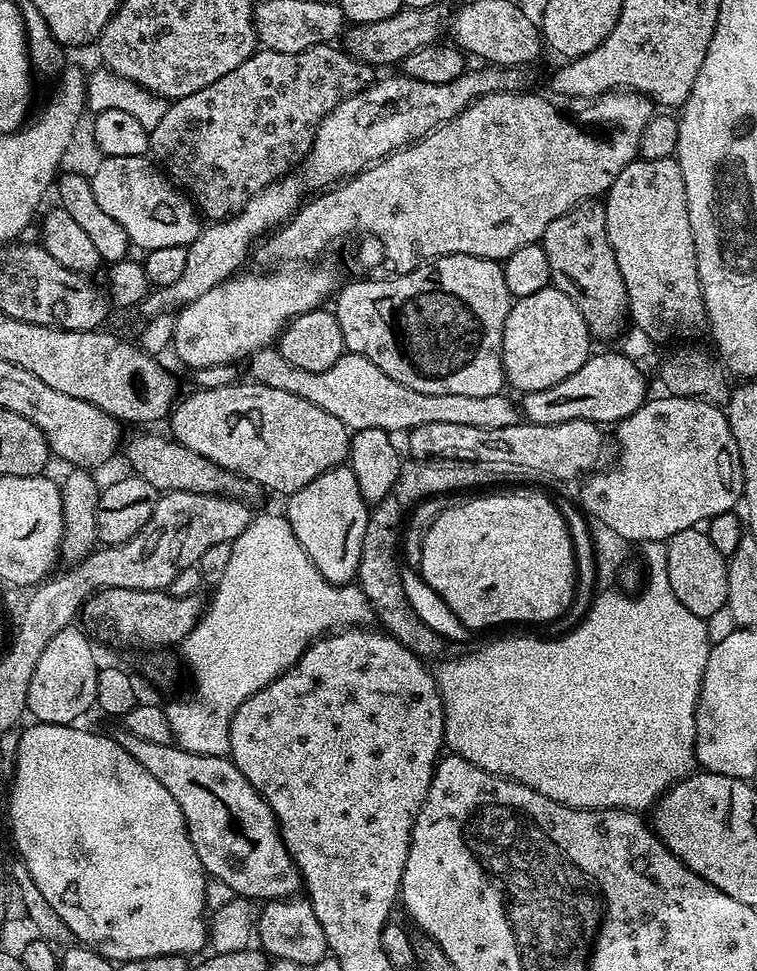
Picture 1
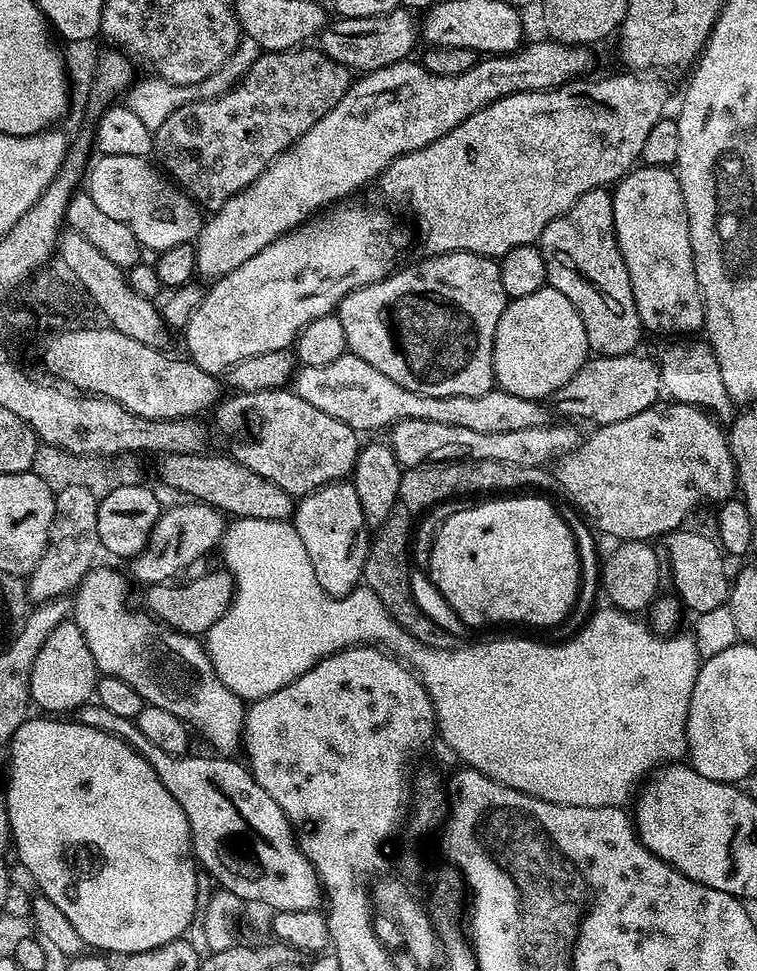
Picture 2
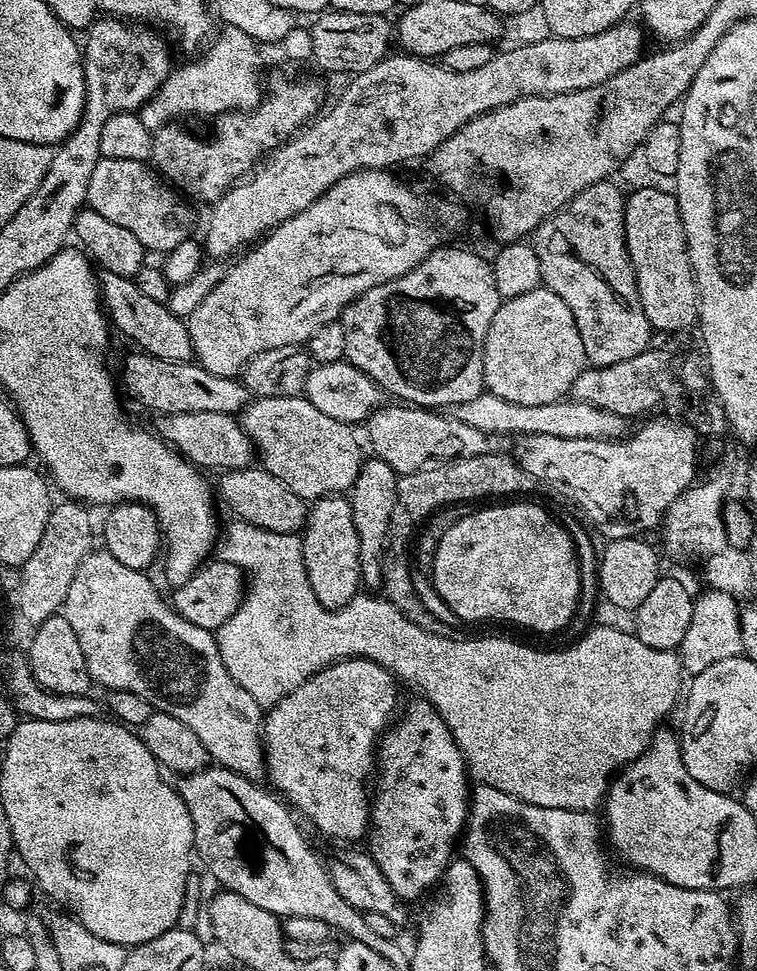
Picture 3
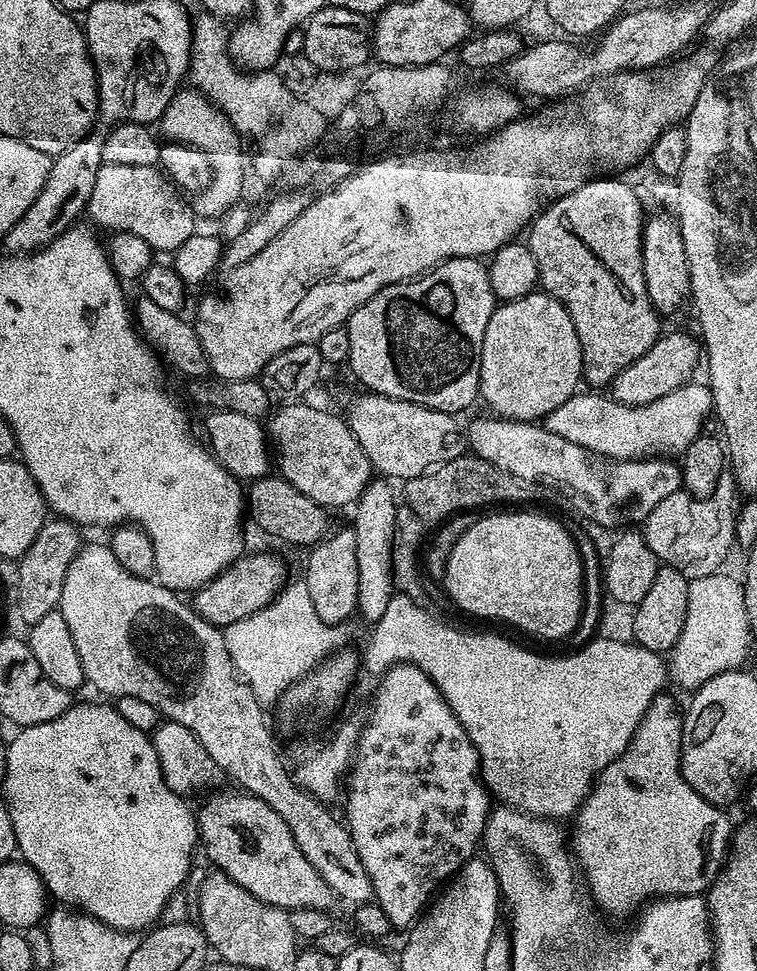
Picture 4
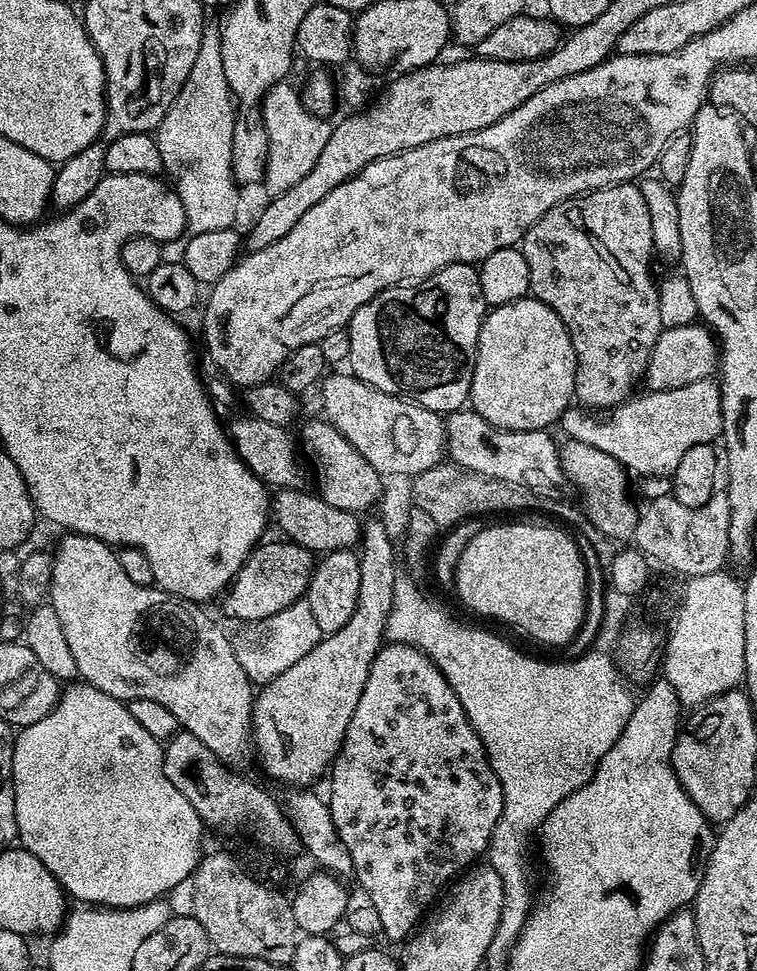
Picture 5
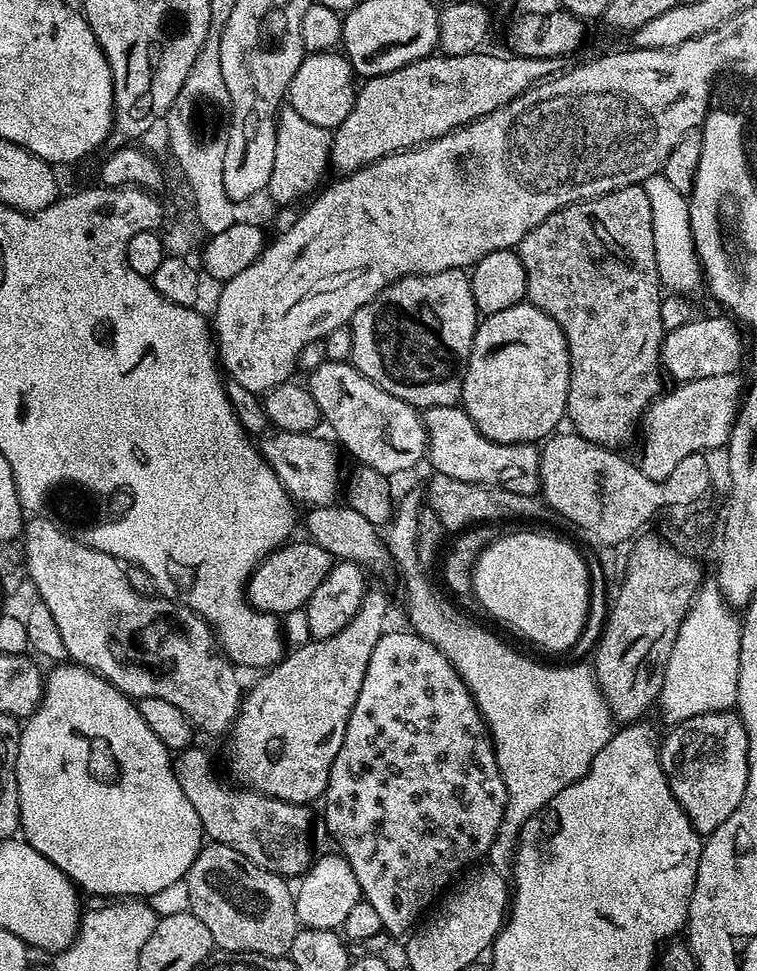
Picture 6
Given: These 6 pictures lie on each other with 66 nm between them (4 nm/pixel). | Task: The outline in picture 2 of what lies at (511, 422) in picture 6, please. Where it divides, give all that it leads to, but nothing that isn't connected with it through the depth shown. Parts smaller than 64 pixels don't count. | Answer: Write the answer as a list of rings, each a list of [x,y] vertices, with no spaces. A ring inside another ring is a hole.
[[[545,286],[534,290],[534,294],[526,294],[526,298],[509,299],[502,318],[498,318],[492,351],[495,383],[499,391],[518,394],[518,398],[547,401],[559,388],[566,386],[566,382],[570,382],[570,378],[574,378],[574,374],[578,374],[580,367],[589,359],[586,326],[582,326],[582,318],[566,294]]]

